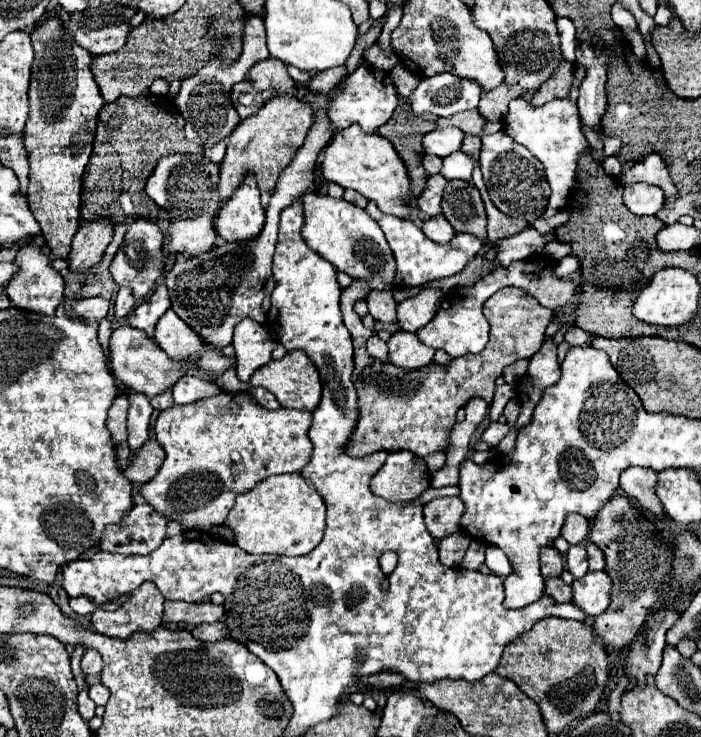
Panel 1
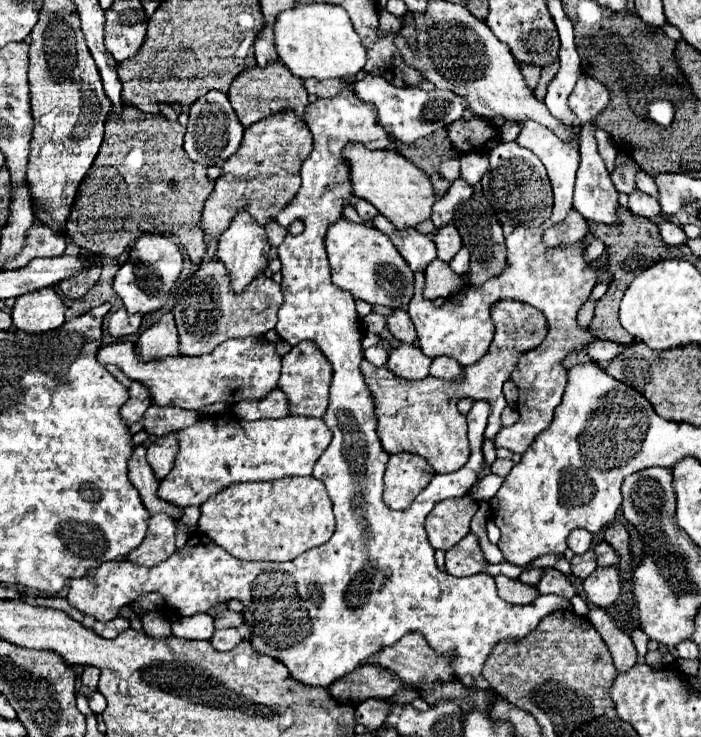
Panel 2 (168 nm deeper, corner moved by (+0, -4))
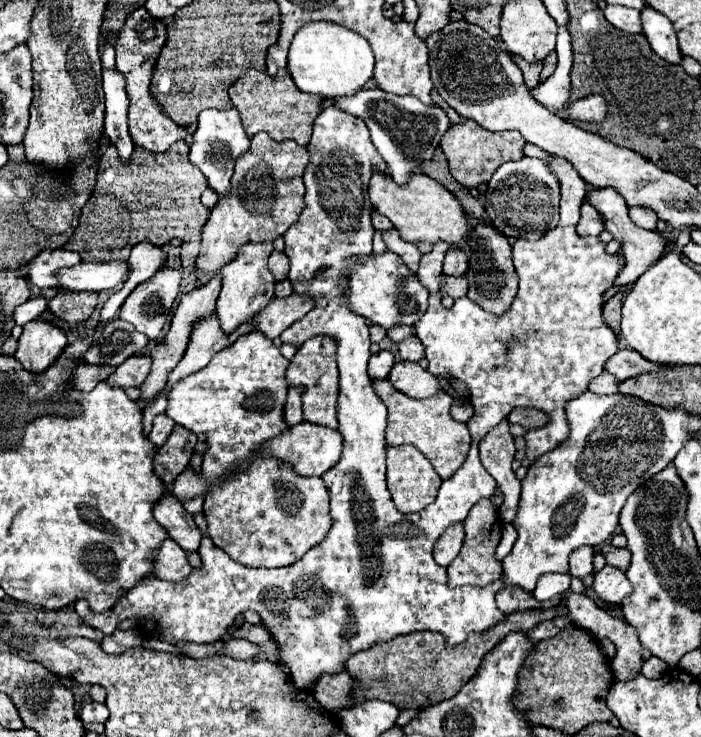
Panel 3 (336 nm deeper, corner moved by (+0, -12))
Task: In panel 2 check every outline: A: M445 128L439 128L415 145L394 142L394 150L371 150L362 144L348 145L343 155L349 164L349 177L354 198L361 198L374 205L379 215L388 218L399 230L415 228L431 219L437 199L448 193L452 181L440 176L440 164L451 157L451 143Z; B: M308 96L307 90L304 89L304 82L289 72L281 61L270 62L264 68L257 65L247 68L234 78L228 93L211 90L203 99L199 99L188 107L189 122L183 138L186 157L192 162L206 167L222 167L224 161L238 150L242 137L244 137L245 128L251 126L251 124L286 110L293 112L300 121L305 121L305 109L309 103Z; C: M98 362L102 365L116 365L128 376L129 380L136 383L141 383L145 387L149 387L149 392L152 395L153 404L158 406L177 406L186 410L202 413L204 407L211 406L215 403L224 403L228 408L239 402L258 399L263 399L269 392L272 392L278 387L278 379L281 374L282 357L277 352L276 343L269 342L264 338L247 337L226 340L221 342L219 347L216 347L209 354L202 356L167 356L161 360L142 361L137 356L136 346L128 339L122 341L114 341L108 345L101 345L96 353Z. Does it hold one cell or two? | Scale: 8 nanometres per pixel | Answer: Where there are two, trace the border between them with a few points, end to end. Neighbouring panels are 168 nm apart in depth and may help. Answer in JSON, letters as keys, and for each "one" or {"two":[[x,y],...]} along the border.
{"A":{"two":[[394,150],[417,165],[427,175],[435,189],[437,198]]},"B":{"two":[[227,93],[229,104],[244,128]]},"C":"one"}

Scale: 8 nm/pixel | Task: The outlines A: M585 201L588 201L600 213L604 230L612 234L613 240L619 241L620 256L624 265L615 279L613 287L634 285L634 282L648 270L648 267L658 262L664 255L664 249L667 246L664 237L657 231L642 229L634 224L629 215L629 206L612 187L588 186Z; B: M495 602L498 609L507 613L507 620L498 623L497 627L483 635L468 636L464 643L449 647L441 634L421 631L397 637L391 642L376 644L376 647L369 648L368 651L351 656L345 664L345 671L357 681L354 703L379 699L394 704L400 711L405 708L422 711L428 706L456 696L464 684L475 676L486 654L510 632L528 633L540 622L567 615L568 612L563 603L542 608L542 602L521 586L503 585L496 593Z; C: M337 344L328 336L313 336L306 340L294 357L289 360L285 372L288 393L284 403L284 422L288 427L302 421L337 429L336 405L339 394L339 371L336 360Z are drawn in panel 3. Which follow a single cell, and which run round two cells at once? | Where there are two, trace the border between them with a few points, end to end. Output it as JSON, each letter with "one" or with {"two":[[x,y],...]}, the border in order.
{"A":"one","B":{"two":[[541,608],[512,611],[507,615]]},"C":{"two":[[289,389],[298,386],[302,390],[300,398],[303,420]]}}

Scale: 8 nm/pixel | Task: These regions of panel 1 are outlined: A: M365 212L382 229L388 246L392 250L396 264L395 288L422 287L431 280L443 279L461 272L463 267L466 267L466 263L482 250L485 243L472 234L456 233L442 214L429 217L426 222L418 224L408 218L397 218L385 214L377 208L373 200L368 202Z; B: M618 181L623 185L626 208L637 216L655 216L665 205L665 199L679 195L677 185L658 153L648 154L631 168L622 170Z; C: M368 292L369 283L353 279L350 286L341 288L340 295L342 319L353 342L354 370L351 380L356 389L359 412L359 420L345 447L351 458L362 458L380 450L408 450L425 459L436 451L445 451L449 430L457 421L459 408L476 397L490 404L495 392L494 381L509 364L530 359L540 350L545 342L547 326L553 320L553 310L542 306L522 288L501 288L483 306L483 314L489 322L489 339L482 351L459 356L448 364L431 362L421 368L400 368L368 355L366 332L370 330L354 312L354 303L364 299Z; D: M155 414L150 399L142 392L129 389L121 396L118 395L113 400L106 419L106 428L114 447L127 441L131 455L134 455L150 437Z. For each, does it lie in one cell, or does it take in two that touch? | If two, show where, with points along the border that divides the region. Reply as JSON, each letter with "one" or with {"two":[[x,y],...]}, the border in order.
{"A":{"two":[[420,224],[421,230],[428,237],[440,243],[447,242],[457,233]]},"B":{"two":[[623,185],[642,181],[659,185],[663,190],[665,198]]},"C":"one","D":{"two":[[126,392],[128,402],[126,413],[127,440]]}}

